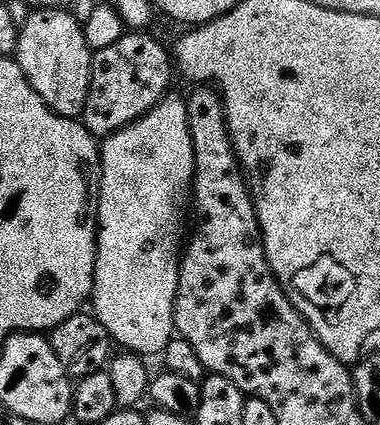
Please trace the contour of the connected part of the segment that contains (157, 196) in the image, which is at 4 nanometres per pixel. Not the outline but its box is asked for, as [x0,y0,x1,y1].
[92,94,194,357]

